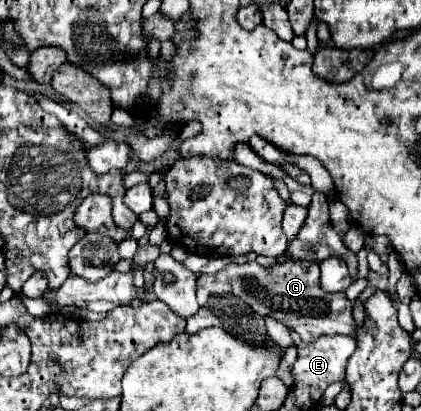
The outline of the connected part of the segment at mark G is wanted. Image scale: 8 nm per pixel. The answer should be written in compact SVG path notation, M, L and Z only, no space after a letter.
M258 262L230 264L216 274L200 274L196 282L198 302L204 304L210 294L230 292L242 298L254 312L262 316L274 316L288 328L296 330L304 344L314 342L322 334L346 334L356 336L364 324L352 318L352 302L346 294L328 294L320 290L320 264L318 262L286 262L272 268L264 268Z

